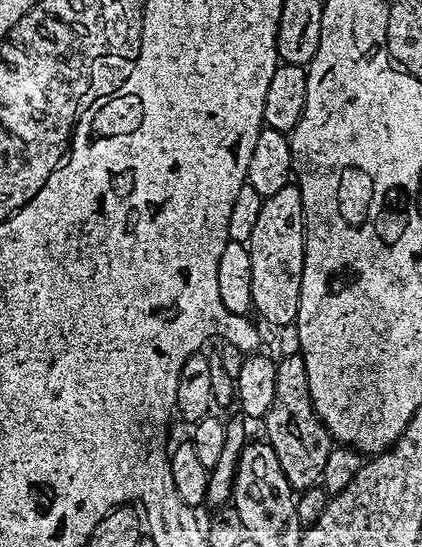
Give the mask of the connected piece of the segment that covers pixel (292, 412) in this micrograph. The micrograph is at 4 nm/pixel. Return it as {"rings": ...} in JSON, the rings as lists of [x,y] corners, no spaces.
{"rings":[[[301,353],[288,354],[277,362],[275,371],[275,394],[272,405],[264,418],[266,424],[265,440],[275,451],[281,470],[295,491],[310,489],[321,482],[324,463],[332,448],[330,432],[314,410],[308,391],[308,371],[304,367]]]}

